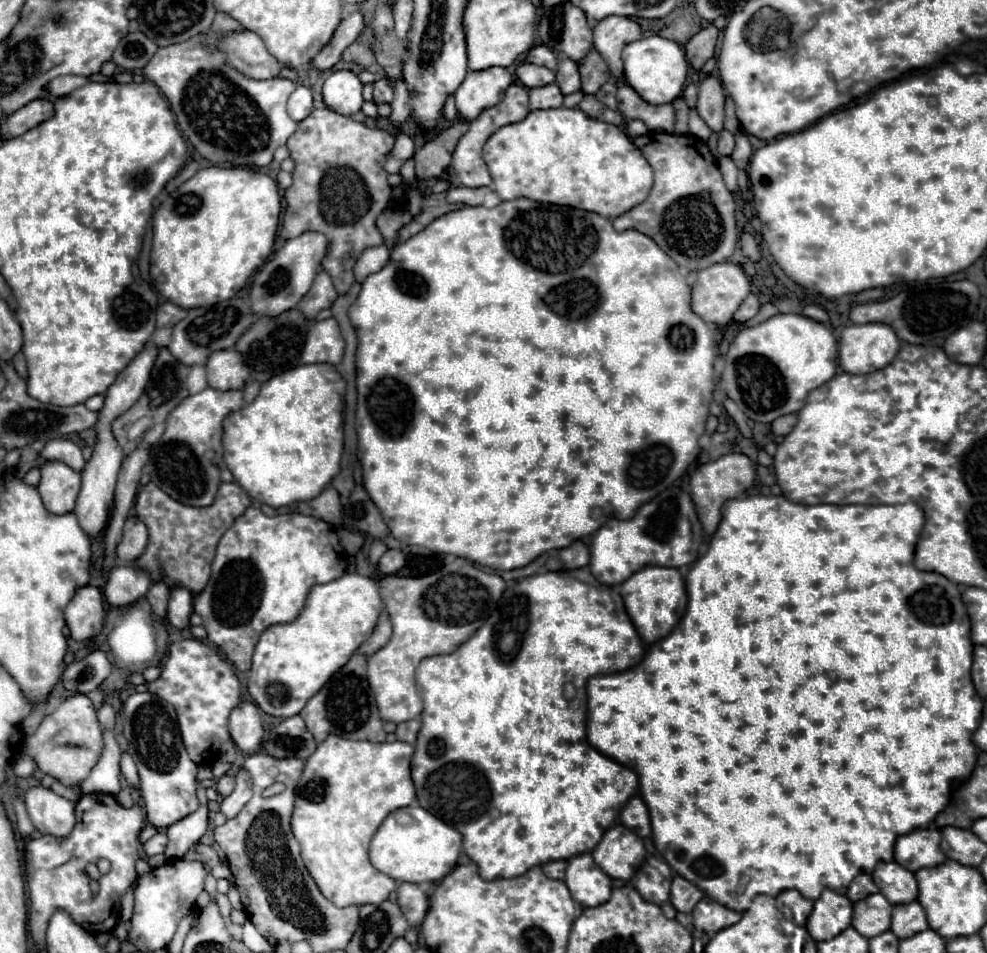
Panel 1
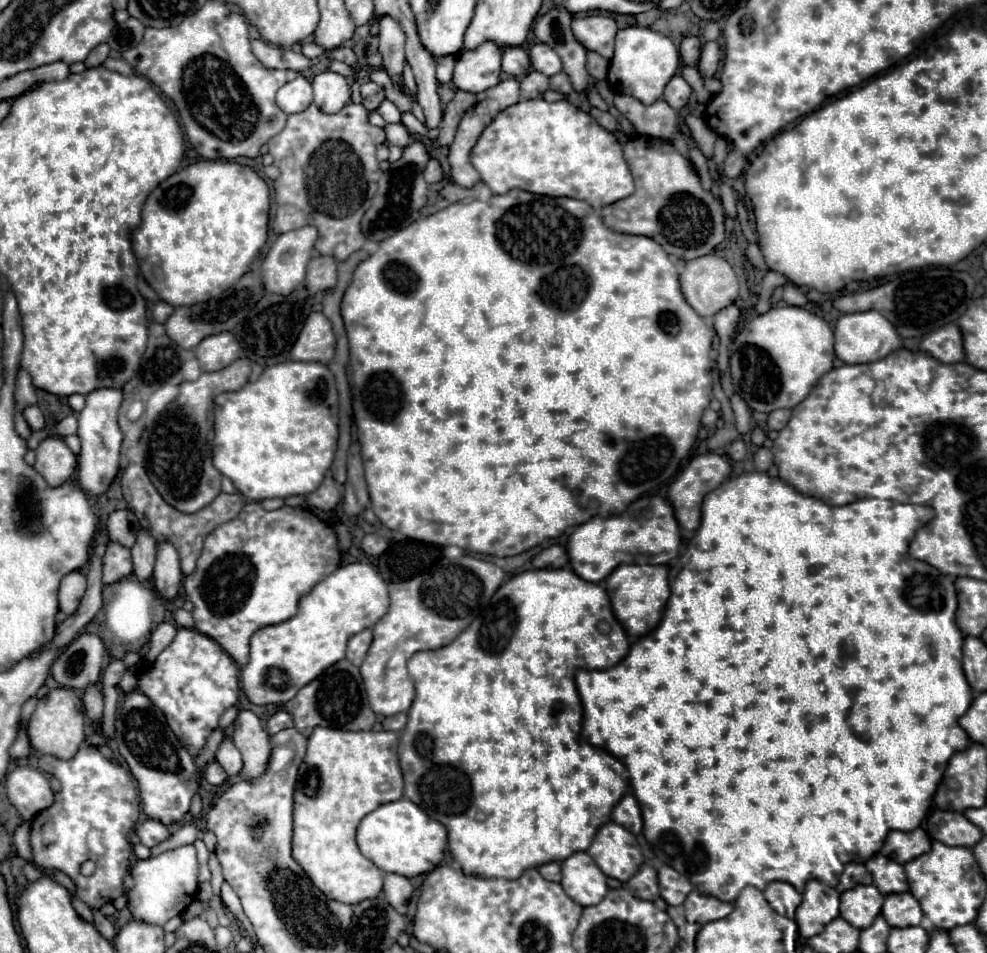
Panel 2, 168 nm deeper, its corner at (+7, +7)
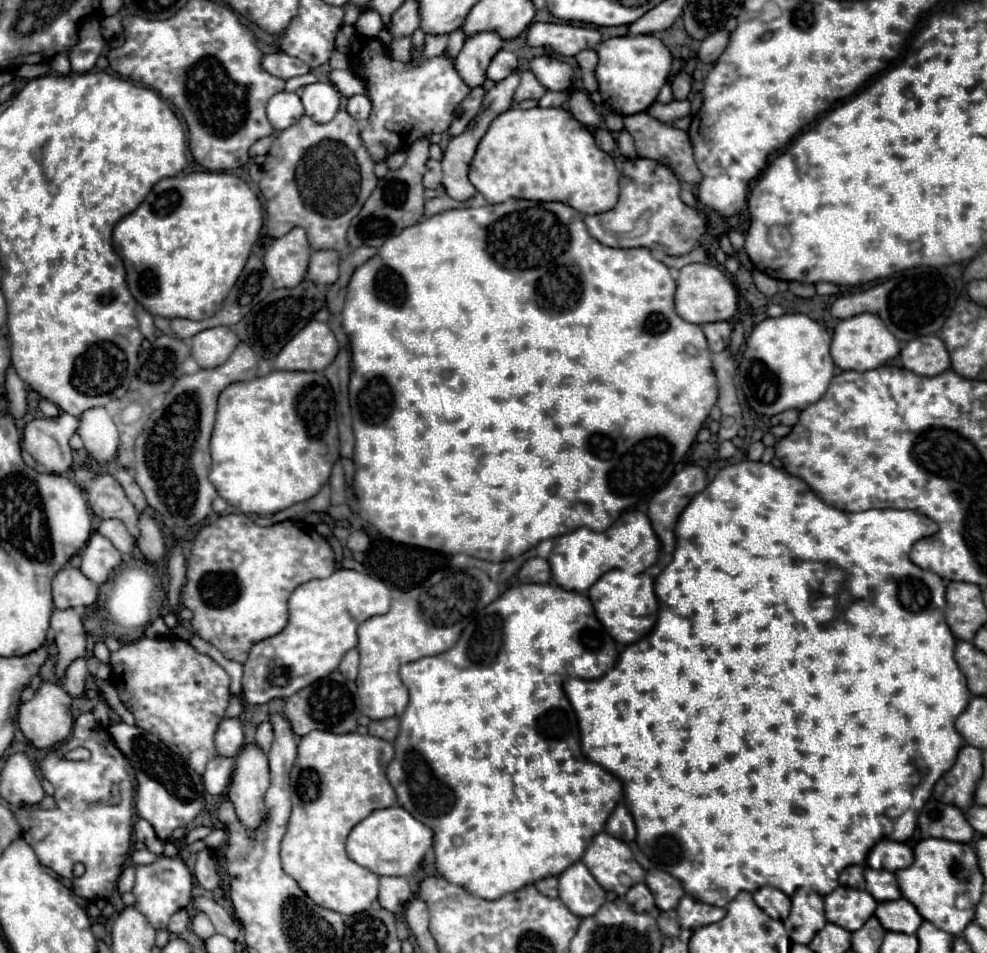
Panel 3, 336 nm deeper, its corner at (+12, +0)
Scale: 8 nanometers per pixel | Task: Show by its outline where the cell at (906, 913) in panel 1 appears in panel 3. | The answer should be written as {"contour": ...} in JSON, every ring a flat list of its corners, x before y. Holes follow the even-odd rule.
{"contour":[[907,899,879,903,875,917,879,917,881,925,887,931,899,931,899,933,909,933,909,935,913,935,923,923,923,917]]}

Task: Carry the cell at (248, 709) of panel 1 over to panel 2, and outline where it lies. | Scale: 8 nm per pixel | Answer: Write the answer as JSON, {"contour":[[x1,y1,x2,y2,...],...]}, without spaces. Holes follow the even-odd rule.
{"contour":[[250,710,238,712,232,730,232,740,240,750,244,762,244,770,240,770,240,778,252,780,264,774,272,752,272,742,270,742,270,734,262,728,254,712]]}

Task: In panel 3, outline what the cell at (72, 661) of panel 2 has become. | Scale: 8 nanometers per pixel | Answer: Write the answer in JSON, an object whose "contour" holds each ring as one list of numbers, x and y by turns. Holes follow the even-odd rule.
{"contour":[[55,609,51,615,51,629,55,635,55,647,57,647,57,665,55,665,55,675,59,679,65,677,67,667,77,661,87,657,87,633,83,629,81,617,73,609,59,611]]}

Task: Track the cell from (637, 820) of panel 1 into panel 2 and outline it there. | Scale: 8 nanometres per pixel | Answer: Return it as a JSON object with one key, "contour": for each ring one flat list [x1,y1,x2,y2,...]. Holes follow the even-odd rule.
{"contour":[[626,794,616,808,612,810,612,820,620,822,620,826,624,826,626,830,632,830,632,834,640,834,642,832,642,814,640,814,640,806,636,802,636,798,632,794]]}

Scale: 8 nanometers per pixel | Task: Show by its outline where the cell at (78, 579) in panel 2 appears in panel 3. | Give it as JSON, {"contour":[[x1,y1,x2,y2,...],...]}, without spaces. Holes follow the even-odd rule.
{"contour":[[65,567,53,577,53,603,57,609,79,609,93,605,97,585,87,581,75,567]]}

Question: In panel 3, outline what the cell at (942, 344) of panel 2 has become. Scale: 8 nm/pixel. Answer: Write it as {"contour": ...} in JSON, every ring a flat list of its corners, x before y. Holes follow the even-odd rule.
{"contour":[[923,335,915,341,909,341,901,351,901,361,905,369,925,377,939,375,951,367,947,347,935,335]]}

